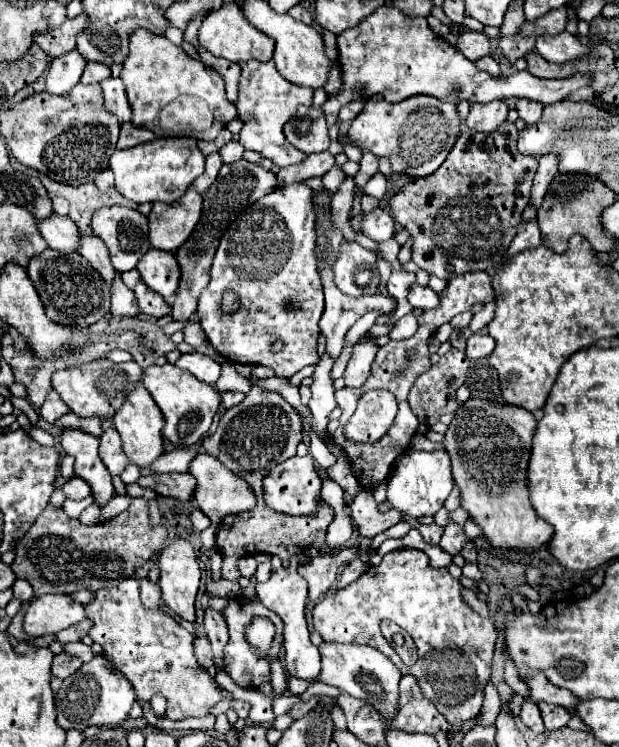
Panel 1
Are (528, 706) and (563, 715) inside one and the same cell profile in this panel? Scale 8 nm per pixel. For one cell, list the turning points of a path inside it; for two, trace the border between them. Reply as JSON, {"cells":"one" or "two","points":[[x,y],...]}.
{"cells":"two","points":[[538,704],[541,712],[541,717],[543,718],[545,729],[547,729],[547,732]]}

